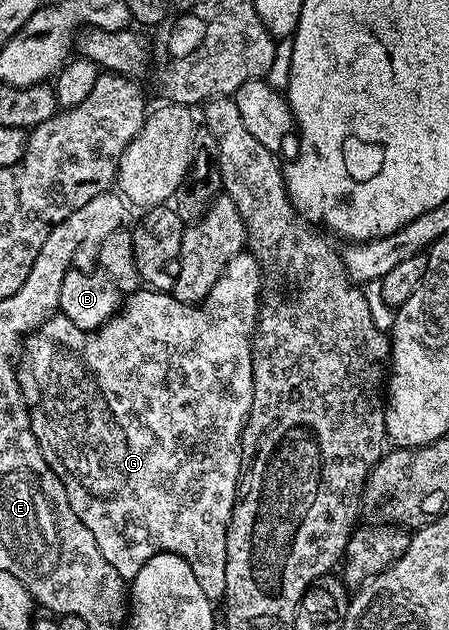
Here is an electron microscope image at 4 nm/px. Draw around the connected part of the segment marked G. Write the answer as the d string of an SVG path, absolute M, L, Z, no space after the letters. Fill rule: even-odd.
M244 251L233 255L233 259L229 259L229 263L225 267L223 276L217 279L217 283L209 291L207 300L202 304L187 305L183 301L177 300L174 295L167 291L156 291L150 287L140 287L133 293L126 294L125 300L122 302L121 311L116 312L115 316L110 317L105 324L100 325L94 331L88 331L77 327L77 323L73 323L73 319L62 315L51 317L45 323L41 323L41 327L33 333L27 334L21 345L21 352L17 357L17 372L19 374L19 390L23 392L23 400L27 402L27 408L31 414L31 430L37 439L37 443L41 447L41 455L45 455L45 463L49 463L49 467L57 475L57 479L61 479L61 483L67 492L69 503L73 507L73 511L77 515L77 519L81 519L81 523L85 525L93 533L96 539L97 547L100 548L102 555L117 569L119 575L123 578L130 579L137 575L137 571L141 571L141 567L149 559L153 559L153 555L158 553L176 553L181 555L181 559L185 559L185 563L189 563L189 567L193 567L193 575L197 575L197 583L201 583L201 591L205 591L205 595L212 603L218 602L223 597L225 591L225 567L227 566L227 528L231 522L231 512L235 506L235 498L239 491L239 475L243 472L243 428L247 422L247 416L251 410L253 403L253 359L251 358L251 342L253 340L253 322L258 318L261 308L261 293L259 297L259 288L263 285L264 274L261 272L259 261L251 252Z

